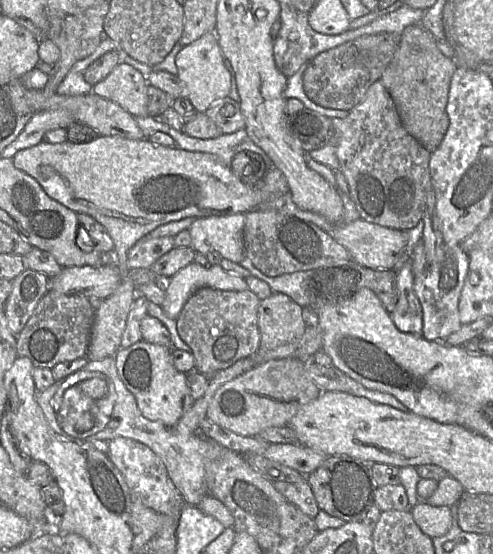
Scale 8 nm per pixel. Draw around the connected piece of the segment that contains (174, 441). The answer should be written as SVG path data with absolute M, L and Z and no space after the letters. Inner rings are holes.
M107 357L102 360L89 360L82 369L62 380L55 381L47 390L36 391L35 400L52 430L65 440L71 442L89 441L95 445L107 444L118 437L135 440L149 447L162 460L170 479L183 496L187 505L197 506L209 494L206 483L205 462L207 444L212 441L212 438L201 433L192 433L190 435L175 434L173 429L167 428L161 422L146 419L140 412L135 397L119 378L114 357ZM95 377L106 381L108 393L105 397L96 400L96 405L104 415L110 417L110 420L102 431L92 435L87 440L78 440L69 436L58 423L60 408L55 412L53 401L57 400L61 407L64 393L67 389Z

